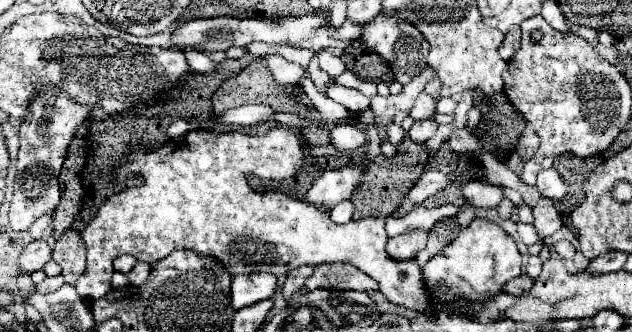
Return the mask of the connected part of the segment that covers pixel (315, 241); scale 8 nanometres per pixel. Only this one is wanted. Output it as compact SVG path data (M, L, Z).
M273 128L269 130L267 134L261 134L261 136L247 136L247 134L241 134L241 132L223 132L223 134L215 134L211 130L205 130L209 132L209 144L211 144L211 150L193 150L193 148L187 148L187 146L179 146L179 144L173 144L173 142L167 142L163 144L161 148L145 148L145 146L137 146L129 152L127 160L123 164L119 164L113 172L115 180L117 182L125 182L127 178L131 176L141 176L143 178L143 184L141 186L133 186L133 188L121 188L117 190L115 194L111 194L107 200L101 200L97 198L99 196L99 186L93 186L95 182L91 182L91 176L85 178L85 182L89 184L87 186L87 192L83 194L83 204L79 208L79 214L75 218L75 222L71 226L81 226L81 238L87 246L87 268L85 272L79 276L79 280L75 282L75 288L79 292L79 296L87 296L87 298L101 298L105 296L109 290L111 290L111 276L113 276L113 260L121 254L131 254L135 256L137 260L141 262L147 262L147 264L153 264L161 258L167 258L171 252L175 250L195 250L197 254L205 254L205 256L215 256L215 260L219 260L225 270L229 274L251 274L251 272L269 272L269 274L275 274L277 278L279 276L285 276L289 272L293 272L295 268L301 268L301 266L307 266L307 264L323 264L323 262L345 262L345 264L353 264L357 266L359 270L363 270L365 274L369 274L371 278L377 280L379 284L379 290L385 294L385 298L393 304L399 304L399 306L405 306L405 308L411 308L411 310L419 310L419 312L429 312L429 302L425 298L425 290L423 290L423 276L421 276L421 268L415 264L415 260L409 260L409 262L395 262L391 260L391 256L387 256L387 250L385 250L385 244L387 244L387 232L385 232L385 220L381 216L367 216L367 218L361 218L361 220L351 220L347 224L335 224L329 216L321 214L315 206L299 200L299 198L293 198L293 196L285 196L283 192L257 192L249 186L249 176L255 176L255 178L295 178L299 174L299 170L305 166L305 156L307 156L307 146L305 142L301 142L301 138L289 130L289 128Z

